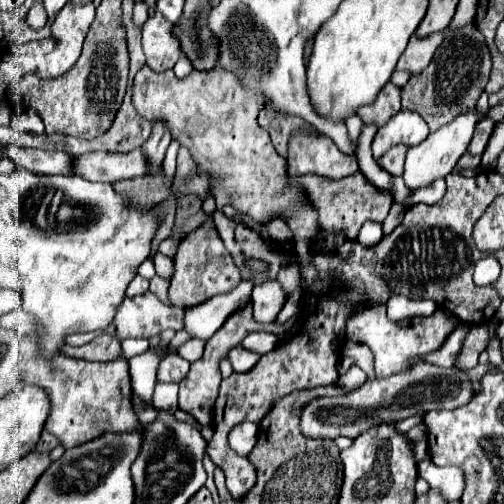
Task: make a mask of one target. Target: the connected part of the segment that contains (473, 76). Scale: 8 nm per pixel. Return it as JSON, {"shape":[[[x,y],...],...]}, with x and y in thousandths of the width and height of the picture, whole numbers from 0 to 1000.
{"shape":[[[940,50],[897,62],[889,77],[881,77],[881,89],[865,97],[865,109],[841,145],[813,153],[813,161],[798,173],[798,216],[825,220],[849,244],[853,260],[865,260],[877,248],[897,244],[913,224],[944,212],[944,200],[968,165],[972,133],[968,93]]]}

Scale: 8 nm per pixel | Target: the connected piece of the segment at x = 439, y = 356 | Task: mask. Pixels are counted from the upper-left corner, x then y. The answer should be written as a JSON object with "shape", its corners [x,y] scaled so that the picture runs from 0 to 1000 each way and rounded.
{"shape":[[[913,641],[897,657],[897,665],[885,673],[885,681],[869,696],[853,700],[845,708],[845,716],[861,720],[869,728],[905,728],[905,712],[913,708],[913,696],[917,696],[917,685],[921,685],[921,673],[925,673],[929,657],[933,657],[933,649],[921,645],[921,641]]]}

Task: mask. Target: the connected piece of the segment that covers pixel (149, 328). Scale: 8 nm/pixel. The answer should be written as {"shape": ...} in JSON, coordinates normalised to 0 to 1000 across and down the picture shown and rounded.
{"shape":[[[290,577],[270,589],[246,589],[226,637],[206,661],[242,677],[254,669],[302,673],[325,653],[361,653],[361,613],[333,609],[306,581]]]}

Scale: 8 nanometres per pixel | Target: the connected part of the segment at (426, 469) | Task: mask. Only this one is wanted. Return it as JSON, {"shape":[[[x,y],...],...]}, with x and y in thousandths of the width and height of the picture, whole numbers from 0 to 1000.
{"shape":[[[841,911],[829,923],[833,946],[841,946],[857,970],[873,970],[877,986],[889,994],[913,990],[921,970],[921,946],[905,927],[865,927],[853,911]]]}

